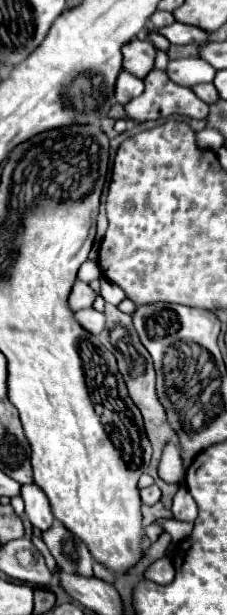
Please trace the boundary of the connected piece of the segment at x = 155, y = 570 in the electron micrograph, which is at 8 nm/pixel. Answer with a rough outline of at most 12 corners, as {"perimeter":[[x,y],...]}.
{"perimeter":[[157,559],[145,569],[145,579],[161,583],[173,581],[169,559]]}

